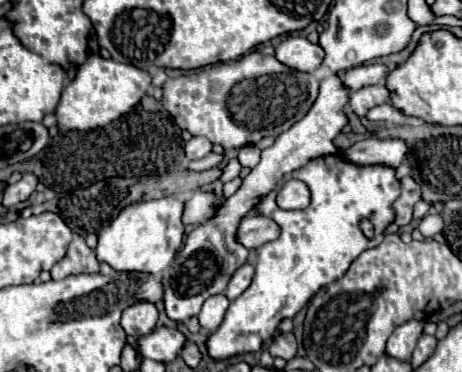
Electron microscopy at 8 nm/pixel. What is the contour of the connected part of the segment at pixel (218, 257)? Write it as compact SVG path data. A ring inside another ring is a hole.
M332 73L330 77L320 81L320 95L314 101L314 107L306 113L306 117L300 119L296 125L292 125L286 133L282 133L272 147L262 151L262 161L242 181L242 187L232 197L226 199L226 203L218 209L214 219L206 221L204 225L198 225L192 233L186 235L184 247L174 259L174 269L170 265L164 275L164 283L166 283L164 305L166 305L166 315L170 319L188 321L190 317L200 313L208 297L226 291L226 285L232 279L234 271L240 269L248 259L246 247L234 243L234 231L238 229L240 219L254 209L254 205L262 195L270 193L276 187L282 175L304 167L310 159L322 155L334 155L338 151L334 147L334 137L348 125L348 117L346 117L348 103L350 103L350 91L346 89L344 79L338 73Z

